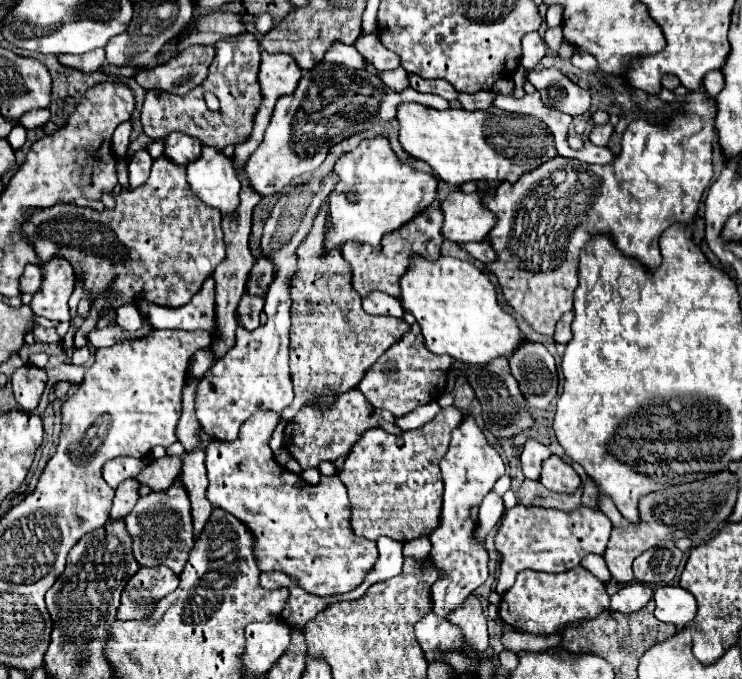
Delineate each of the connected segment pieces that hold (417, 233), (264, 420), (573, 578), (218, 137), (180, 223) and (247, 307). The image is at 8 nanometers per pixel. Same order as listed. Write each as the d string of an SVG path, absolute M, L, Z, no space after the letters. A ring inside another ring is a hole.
M427 208L425 212L421 212L421 216L417 216L417 220L413 220L413 224L401 228L401 232L393 232L393 236L385 236L379 248L357 248L357 244L345 244L341 252L353 266L353 286L357 288L357 292L365 296L371 290L381 290L399 298L397 280L401 272L405 272L405 268L409 266L409 256L413 252L421 252L421 256L429 256L429 260L433 260L433 256L439 256L441 242L443 242L441 226L443 226L441 210Z
M261 410L261 412L255 412L241 426L237 440L209 442L209 446L205 448L209 502L237 516L243 524L249 526L251 532L255 532L257 564L261 572L283 572L289 578L293 578L305 592L315 596L335 596L335 594L351 592L365 580L369 570L373 570L377 562L377 546L371 540L361 540L353 536L353 530L349 528L347 490L341 484L339 476L321 476L319 484L311 486L299 474L283 470L283 466L279 466L273 460L269 440L277 424L279 424L277 412Z
M583 566L559 574L523 570L515 584L501 596L499 604L499 616L505 624L539 636L551 636L559 628L583 618L593 618L603 610L609 610L609 594L603 582Z
M245 32L241 36L221 40L221 44L215 44L215 58L209 66L209 74L203 84L199 84L197 88L193 88L183 96L165 90L147 90L141 110L141 124L145 134L151 140L157 140L165 138L173 130L179 130L219 150L249 140L255 126L255 114L263 100L261 86L257 80L259 62L261 62L261 50L255 34ZM205 92L213 92L219 98L221 108L217 112L207 108L203 98Z
M161 156L153 162L151 176L143 186L135 190L123 188L115 196L113 210L105 208L103 212L97 212L93 208L81 208L75 204L55 204L51 208L33 210L21 228L27 240L33 244L37 258L47 262L53 258L63 258L81 276L71 296L73 310L83 298L95 302L99 296L107 294L105 306L99 312L101 318L109 310L117 310L123 304L133 304L135 308L139 308L143 300L169 308L183 306L199 292L201 284L215 272L217 264L221 264L225 258L221 214L201 204L201 200L193 196L185 178L185 166L173 164L167 156Z
M245 294L241 298L237 312L241 316L241 324L247 330L255 330L259 326L259 312L263 312L263 302L265 302L265 298L251 296L251 294Z

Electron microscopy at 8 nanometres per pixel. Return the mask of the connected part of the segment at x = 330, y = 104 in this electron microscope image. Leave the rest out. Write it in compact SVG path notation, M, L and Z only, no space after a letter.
M317 64L317 68L299 80L297 92L277 100L263 142L243 168L253 190L261 196L281 192L293 178L309 174L323 164L327 150L345 140L345 130L353 130L353 124L361 124L361 108L369 118L375 116L381 122L391 122L395 118L395 108L401 102L425 102L437 110L449 108L449 102L437 94L419 94L413 88L397 94L385 88L377 72L371 68L353 70L345 66Z

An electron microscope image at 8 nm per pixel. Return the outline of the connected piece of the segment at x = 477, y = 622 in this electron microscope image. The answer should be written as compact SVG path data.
M469 596L463 606L455 608L447 620L455 626L461 628L465 644L469 650L483 654L485 648L489 646L489 634L487 634L487 618L483 616L481 604L477 600L477 596Z

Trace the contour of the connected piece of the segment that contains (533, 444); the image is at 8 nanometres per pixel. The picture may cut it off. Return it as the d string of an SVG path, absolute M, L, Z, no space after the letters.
M529 438L523 446L523 452L521 452L521 466L523 466L525 478L537 480L539 472L541 472L541 462L549 456L551 456L551 452L549 452L547 446L543 446L541 442Z

